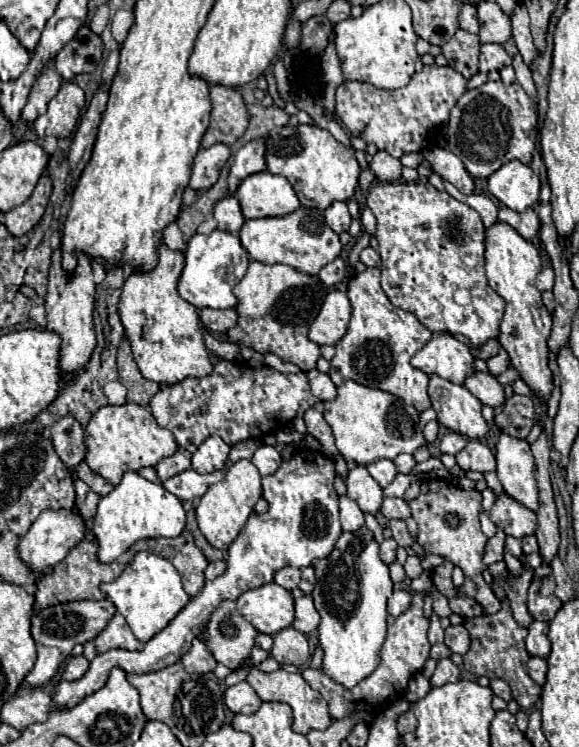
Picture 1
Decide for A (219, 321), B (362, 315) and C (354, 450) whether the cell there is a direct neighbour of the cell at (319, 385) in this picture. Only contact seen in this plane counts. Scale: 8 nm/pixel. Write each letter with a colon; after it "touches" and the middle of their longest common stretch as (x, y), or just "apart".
A: apart
B: touches (331, 380)
C: touches (333, 398)

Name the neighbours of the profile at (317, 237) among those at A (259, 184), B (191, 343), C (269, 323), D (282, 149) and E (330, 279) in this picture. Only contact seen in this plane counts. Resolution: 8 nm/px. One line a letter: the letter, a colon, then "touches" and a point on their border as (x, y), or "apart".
A: touches (272, 216)
B: apart
C: touches (286, 264)
D: touches (312, 207)
E: touches (328, 263)

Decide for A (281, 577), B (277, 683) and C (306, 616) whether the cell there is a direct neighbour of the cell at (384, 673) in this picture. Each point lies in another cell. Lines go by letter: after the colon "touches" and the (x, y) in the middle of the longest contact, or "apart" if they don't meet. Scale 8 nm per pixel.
A: apart
B: touches (319, 693)
C: apart

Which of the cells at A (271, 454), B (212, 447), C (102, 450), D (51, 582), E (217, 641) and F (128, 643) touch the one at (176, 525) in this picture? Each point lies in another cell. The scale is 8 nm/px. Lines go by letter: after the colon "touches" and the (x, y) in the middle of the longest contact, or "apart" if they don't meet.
A: apart
B: apart
C: touches (124, 473)
D: touches (97, 556)
E: apart
F: apart

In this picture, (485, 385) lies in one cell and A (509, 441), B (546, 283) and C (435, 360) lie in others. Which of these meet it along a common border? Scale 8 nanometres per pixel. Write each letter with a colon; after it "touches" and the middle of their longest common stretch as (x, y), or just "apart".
A: apart
B: apart
C: touches (467, 376)

